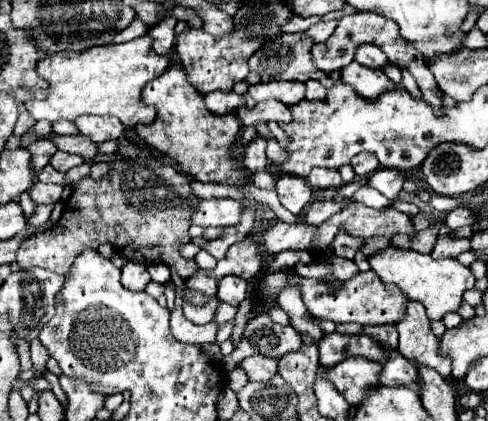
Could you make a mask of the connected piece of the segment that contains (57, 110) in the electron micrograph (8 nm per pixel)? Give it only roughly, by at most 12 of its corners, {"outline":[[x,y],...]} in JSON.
{"outline":[[149,35],[39,59],[35,121],[149,124],[141,89],[171,63]]}

